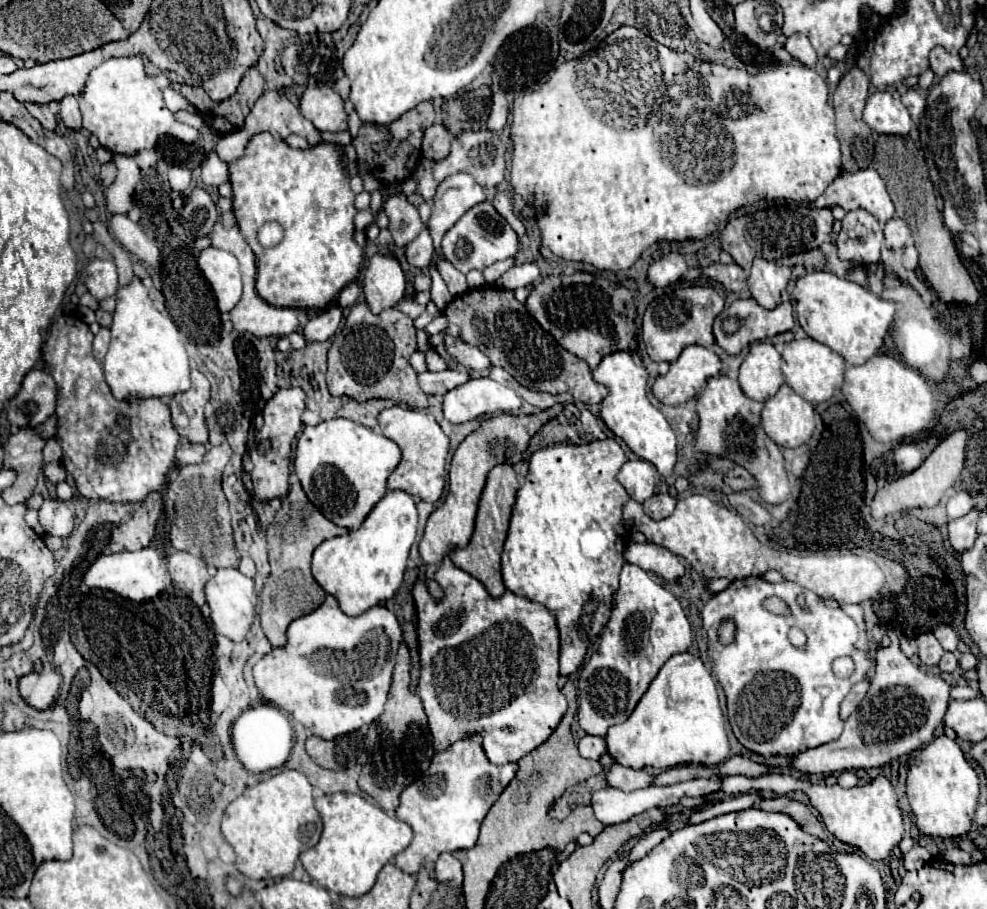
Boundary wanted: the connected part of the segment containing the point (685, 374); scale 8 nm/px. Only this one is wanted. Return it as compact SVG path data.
M686 346L664 376L658 376L652 392L668 406L684 404L694 398L710 376L720 372L720 358L704 346Z

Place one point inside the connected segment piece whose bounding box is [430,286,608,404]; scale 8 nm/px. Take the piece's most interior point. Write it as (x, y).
(490, 319)

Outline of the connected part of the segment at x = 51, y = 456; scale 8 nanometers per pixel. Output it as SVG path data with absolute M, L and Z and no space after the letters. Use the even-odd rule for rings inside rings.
M52 436L46 440L46 446L44 446L44 462L60 462L62 458L62 448L60 448L60 438L58 436Z

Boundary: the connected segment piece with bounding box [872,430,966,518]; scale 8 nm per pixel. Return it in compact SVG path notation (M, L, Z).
M964 430L952 432L934 448L934 452L922 462L920 468L898 480L888 482L882 490L876 492L872 502L872 516L884 518L888 514L896 514L910 508L934 508L940 502L940 498L946 494L946 490L952 488L954 482L958 480L964 468L964 450L966 450L966 432Z

